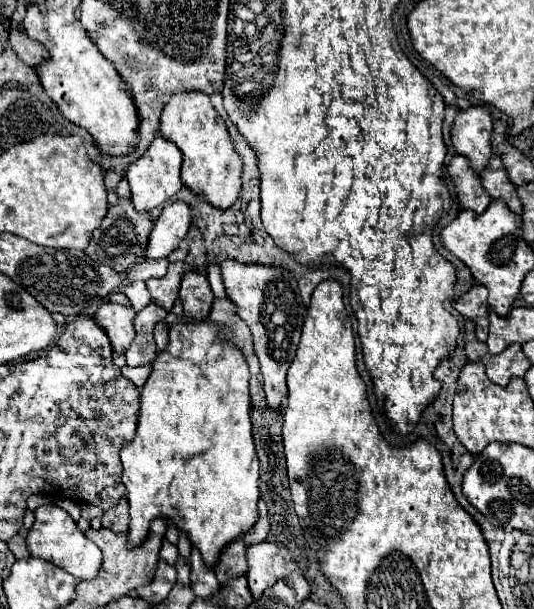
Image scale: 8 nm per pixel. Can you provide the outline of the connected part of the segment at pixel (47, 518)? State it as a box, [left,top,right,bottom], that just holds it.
[26,505,102,581]

